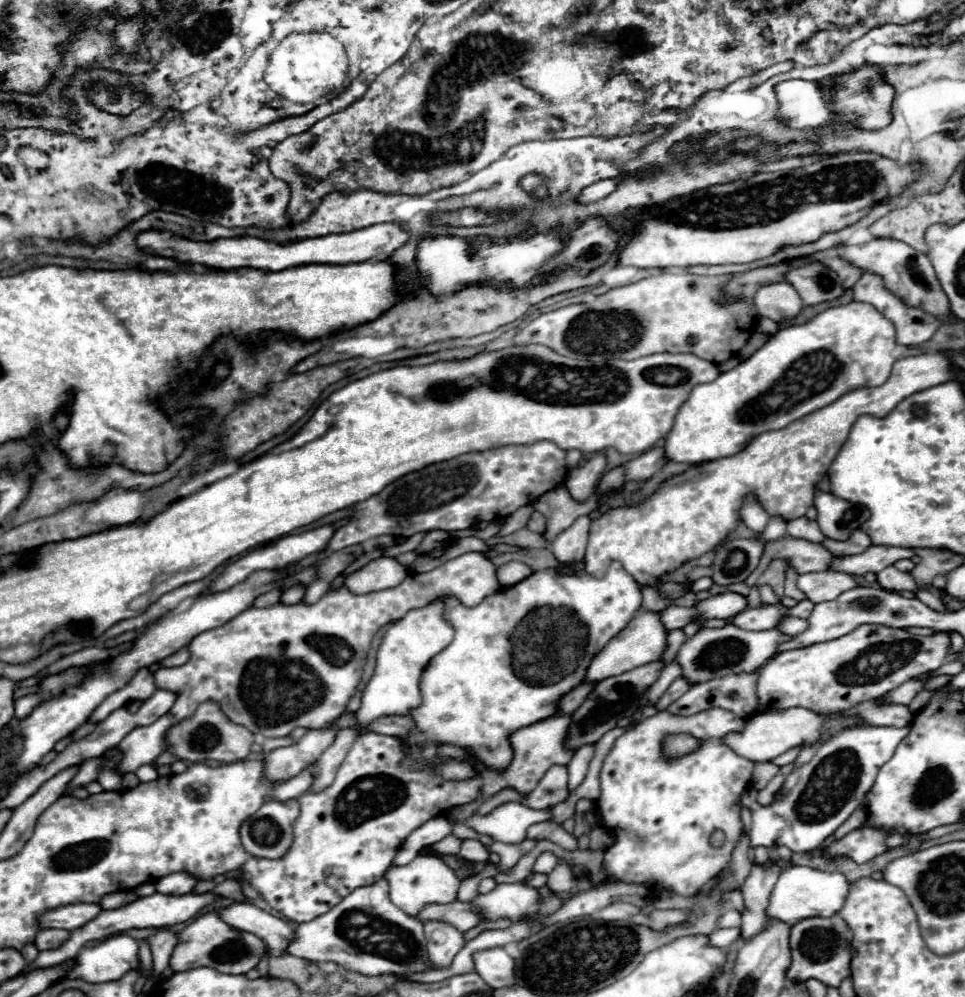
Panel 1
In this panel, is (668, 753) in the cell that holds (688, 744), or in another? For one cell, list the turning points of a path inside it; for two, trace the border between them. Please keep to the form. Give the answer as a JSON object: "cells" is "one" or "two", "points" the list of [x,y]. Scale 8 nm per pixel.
{"cells":"one","points":[[678,745]]}

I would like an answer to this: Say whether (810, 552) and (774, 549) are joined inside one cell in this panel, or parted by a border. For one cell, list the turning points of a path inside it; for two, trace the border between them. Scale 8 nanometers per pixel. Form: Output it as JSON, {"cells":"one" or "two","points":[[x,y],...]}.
{"cells":"one","points":[[792,550]]}

